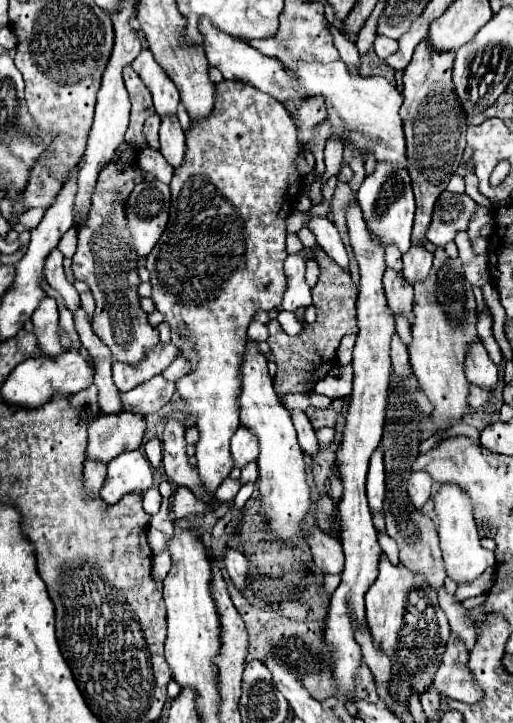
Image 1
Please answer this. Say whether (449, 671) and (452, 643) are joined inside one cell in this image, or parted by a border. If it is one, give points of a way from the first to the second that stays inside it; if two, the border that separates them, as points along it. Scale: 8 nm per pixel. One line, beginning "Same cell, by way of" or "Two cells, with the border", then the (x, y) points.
Same cell, by way of (449, 657)

